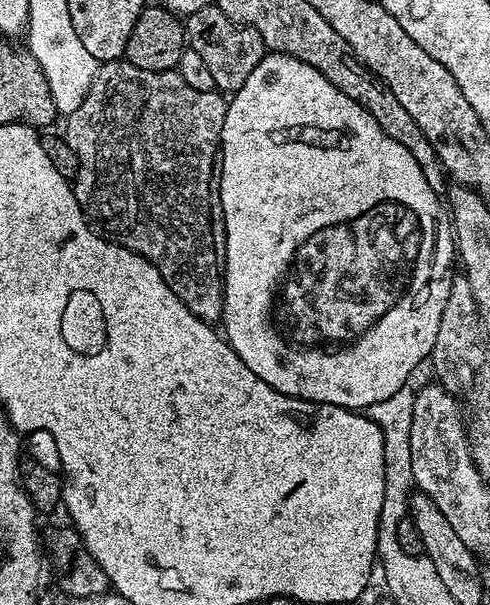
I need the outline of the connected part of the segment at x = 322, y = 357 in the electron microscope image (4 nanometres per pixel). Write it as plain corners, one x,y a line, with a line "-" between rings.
276,52
267,54
260,62
260,66
256,66
256,70
252,70
252,74
248,74
248,82
244,82
244,86
240,86
240,90
229,97
220,145
220,196
221,192
220,218
226,230
226,262
220,328
224,333
224,339
230,343
232,350
236,350
236,354
242,359
244,366
248,366
248,370
252,370
258,378
264,378
264,382
268,382
268,386
280,390
280,394
288,394
301,400
311,400
313,404
331,404
351,410
367,410
373,403
382,402
386,398
391,398
392,394
396,394
404,386
405,380
412,374
412,370
416,369
417,363
434,351
436,334
440,334
440,320
444,314
444,306
448,306
450,297
452,279
450,267
456,264
456,241
452,217
443,197
441,200
438,197
441,195
431,186
428,178
424,178
424,170
420,170
416,158
412,158
412,154
408,154
408,150
404,146
400,146
400,142
396,142
396,138
388,138
388,134
384,134
384,130
380,130
376,118
372,118
370,111
364,106
360,106
352,98
348,98
348,94
336,90
336,86
332,86
332,82
328,82
328,78
324,78
324,74
320,74
320,70
308,66
308,62
300,62
300,58
292,58

